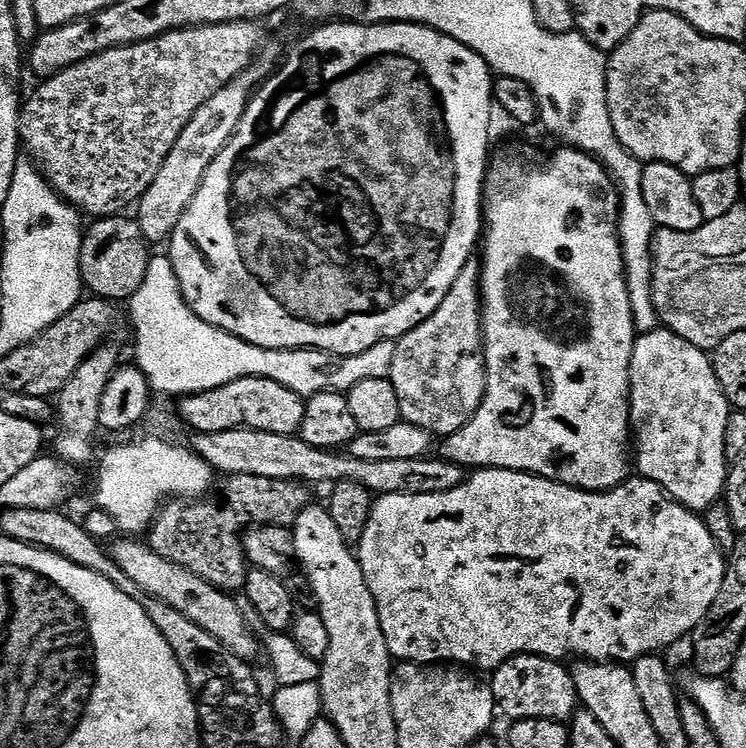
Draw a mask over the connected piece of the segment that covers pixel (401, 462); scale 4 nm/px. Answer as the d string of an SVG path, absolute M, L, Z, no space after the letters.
M235 428L221 432L198 432L191 437L190 448L196 456L211 466L213 473L224 476L237 476L238 474L254 474L258 478L274 478L275 480L294 480L305 485L325 484L331 486L339 484L341 480L349 480L377 497L390 494L442 494L446 490L454 490L466 478L465 469L458 464L451 464L443 458L397 458L386 462L362 462L362 458L354 458L338 450L325 450L311 448L299 435L283 436L270 434L266 430L250 430L249 428Z

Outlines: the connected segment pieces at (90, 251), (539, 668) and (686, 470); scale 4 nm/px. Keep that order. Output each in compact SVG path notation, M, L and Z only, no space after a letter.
M117 214L115 216L102 216L91 221L92 225L87 225L86 231L84 232L84 241L80 247L80 279L84 282L84 287L93 297L102 300L111 300L113 302L121 302L120 300L128 300L139 293L140 287L142 286L142 278L146 278L146 270L148 269L148 262L150 259L150 251L148 252L149 245L146 243L143 236L140 235L140 226L135 219L127 220L127 215Z
M534 654L512 656L494 669L490 676L490 683L499 715L501 717L509 716L509 721L512 722L526 718L544 718L568 722L578 711L578 697L574 678L571 671L559 660L551 660L545 656L535 656Z
M660 326L637 335L628 371L630 432L634 437L634 468L643 479L664 489L671 499L691 512L703 514L724 495L730 462L726 458L726 422L730 405L714 374L711 355Z

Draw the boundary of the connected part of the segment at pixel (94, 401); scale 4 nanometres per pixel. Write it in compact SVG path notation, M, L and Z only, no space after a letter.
M101 346L95 352L91 352L82 362L82 366L78 366L78 370L74 370L74 374L70 374L70 382L66 382L66 386L62 386L62 390L56 393L54 397L54 412L58 417L58 424L60 420L60 433L56 436L56 450L54 452L63 463L69 466L84 464L92 456L92 435L98 432L100 428L102 394L106 390L112 373L116 371L118 365L121 363L119 354L114 349L108 347Z

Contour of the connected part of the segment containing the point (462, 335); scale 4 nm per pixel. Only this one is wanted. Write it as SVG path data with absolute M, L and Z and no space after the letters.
M469 262L462 270L462 274L454 278L454 286L450 286L450 294L442 298L438 310L434 310L430 318L423 320L417 328L410 330L396 341L390 379L394 386L394 394L398 394L401 421L426 430L434 438L454 434L474 418L488 385L488 373L484 366L479 263Z

